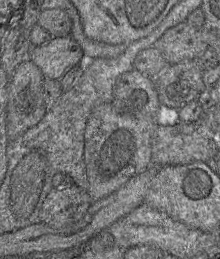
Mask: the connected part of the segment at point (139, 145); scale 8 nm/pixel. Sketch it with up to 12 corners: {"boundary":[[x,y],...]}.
{"boundary":[[97,105],[84,134],[88,193],[120,189],[151,163],[154,117]]}

